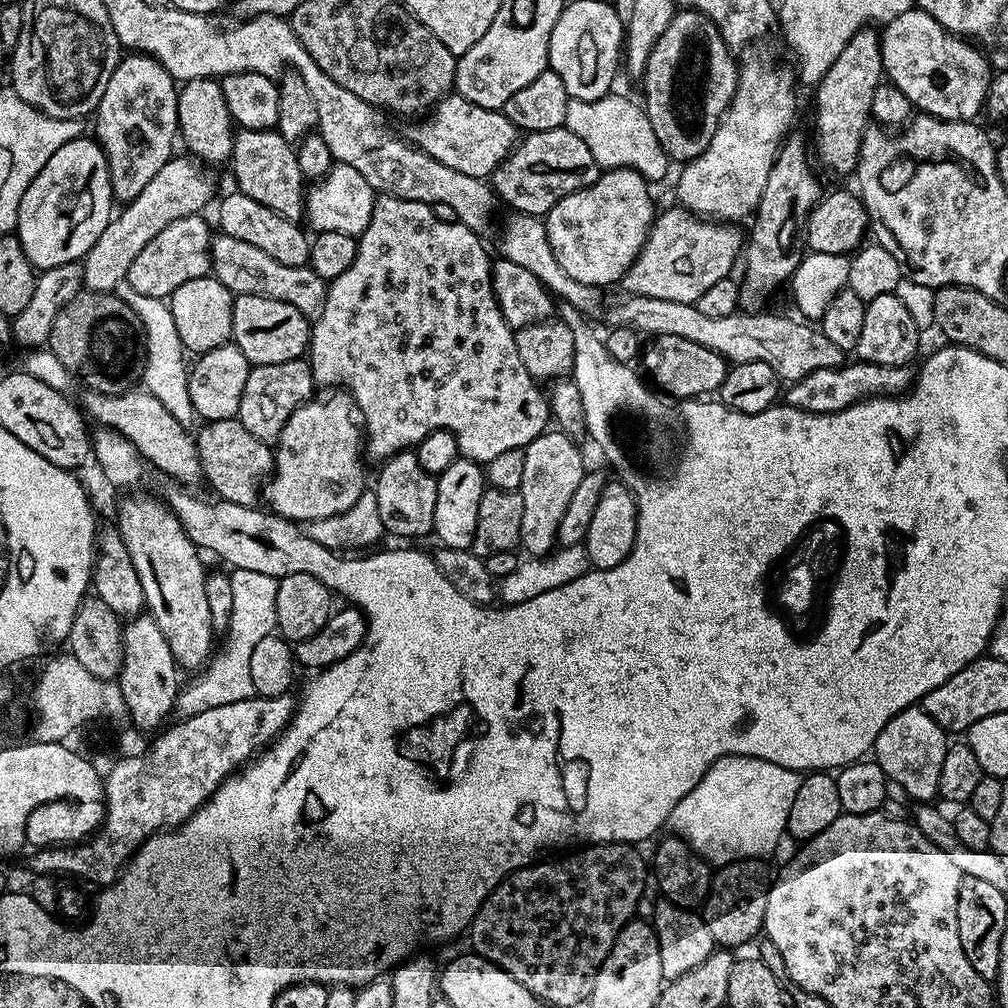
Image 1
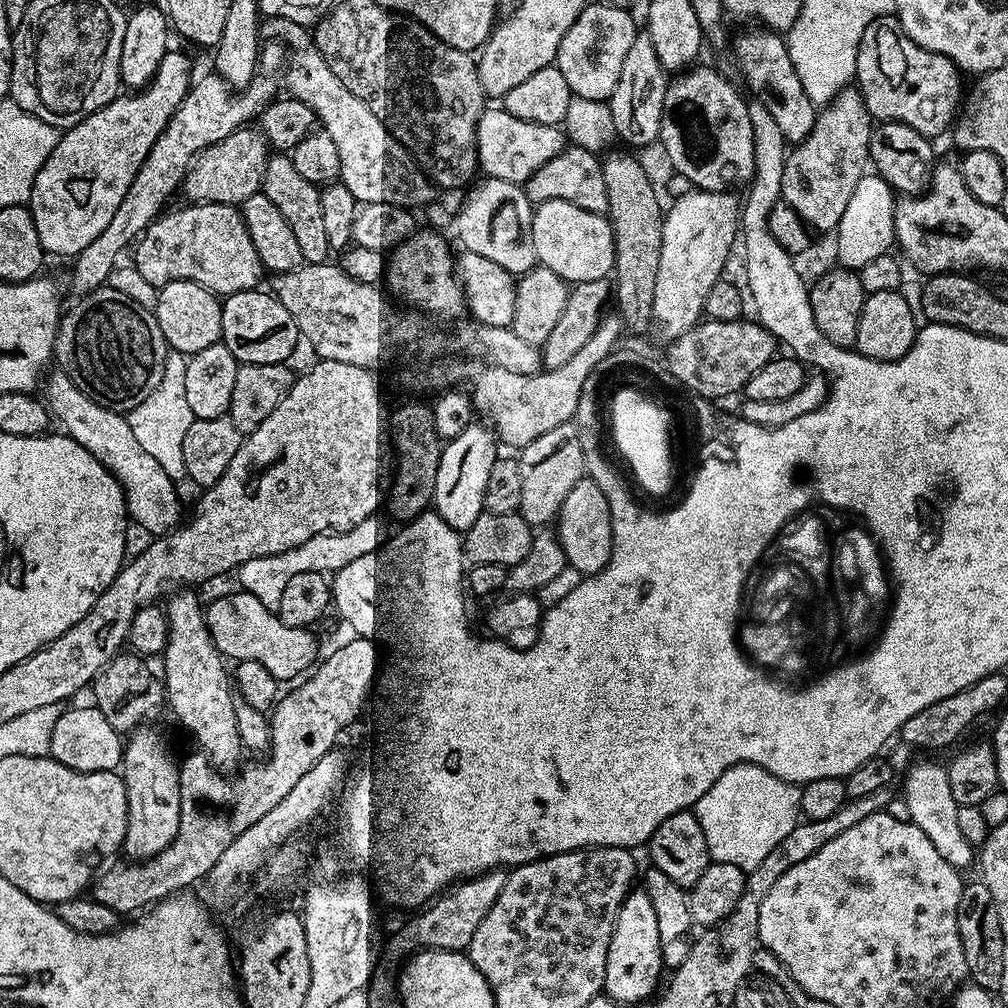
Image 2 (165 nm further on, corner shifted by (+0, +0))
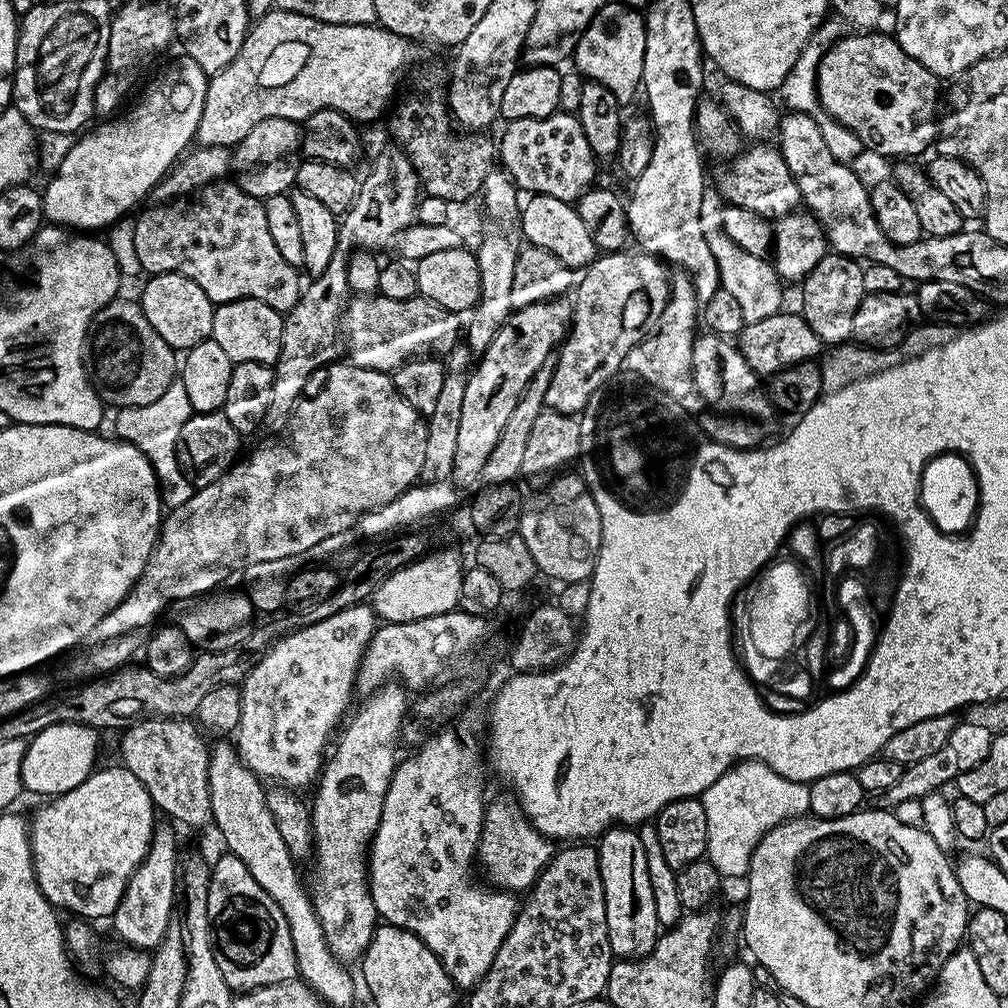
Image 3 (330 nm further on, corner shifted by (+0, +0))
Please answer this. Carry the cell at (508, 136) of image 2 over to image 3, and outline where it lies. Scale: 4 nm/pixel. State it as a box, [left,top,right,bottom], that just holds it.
[498,110,598,202]

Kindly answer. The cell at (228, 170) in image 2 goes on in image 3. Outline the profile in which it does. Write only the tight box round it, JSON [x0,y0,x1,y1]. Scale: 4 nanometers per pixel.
[232,118,302,200]

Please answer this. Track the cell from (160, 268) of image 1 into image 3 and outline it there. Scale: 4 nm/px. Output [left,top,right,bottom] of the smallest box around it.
[134,146,302,314]

